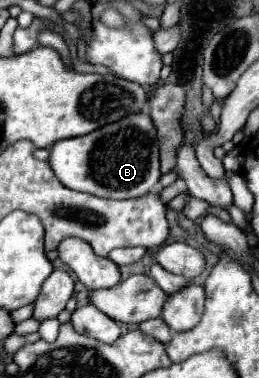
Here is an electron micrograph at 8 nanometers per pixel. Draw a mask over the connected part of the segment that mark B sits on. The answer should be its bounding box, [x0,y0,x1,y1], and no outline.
[50,113,160,199]

